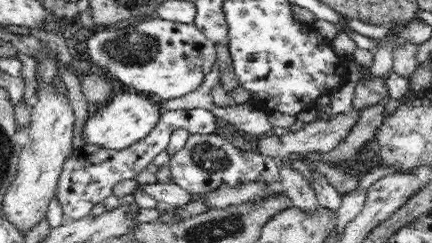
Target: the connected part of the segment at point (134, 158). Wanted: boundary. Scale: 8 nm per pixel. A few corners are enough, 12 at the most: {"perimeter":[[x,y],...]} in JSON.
{"perimeter":[[203,108],[166,111],[125,148],[84,144],[62,167],[56,196],[69,220],[87,217],[137,175],[173,133],[213,134]]}

